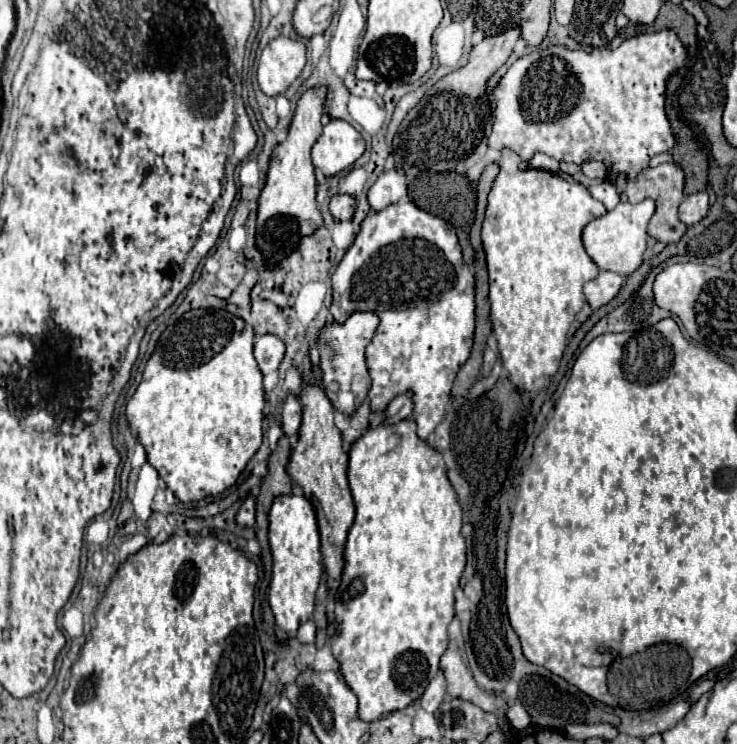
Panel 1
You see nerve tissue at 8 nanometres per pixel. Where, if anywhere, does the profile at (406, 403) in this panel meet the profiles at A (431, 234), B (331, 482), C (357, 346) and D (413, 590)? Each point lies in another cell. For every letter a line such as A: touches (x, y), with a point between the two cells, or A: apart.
A: touches (398, 395)
B: apart
C: apart
D: touches (395, 423)

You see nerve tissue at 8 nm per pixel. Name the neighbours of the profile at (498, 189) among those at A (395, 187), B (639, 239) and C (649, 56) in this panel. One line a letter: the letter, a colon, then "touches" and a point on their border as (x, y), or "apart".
A: apart
B: touches (582, 240)
C: touches (512, 151)

